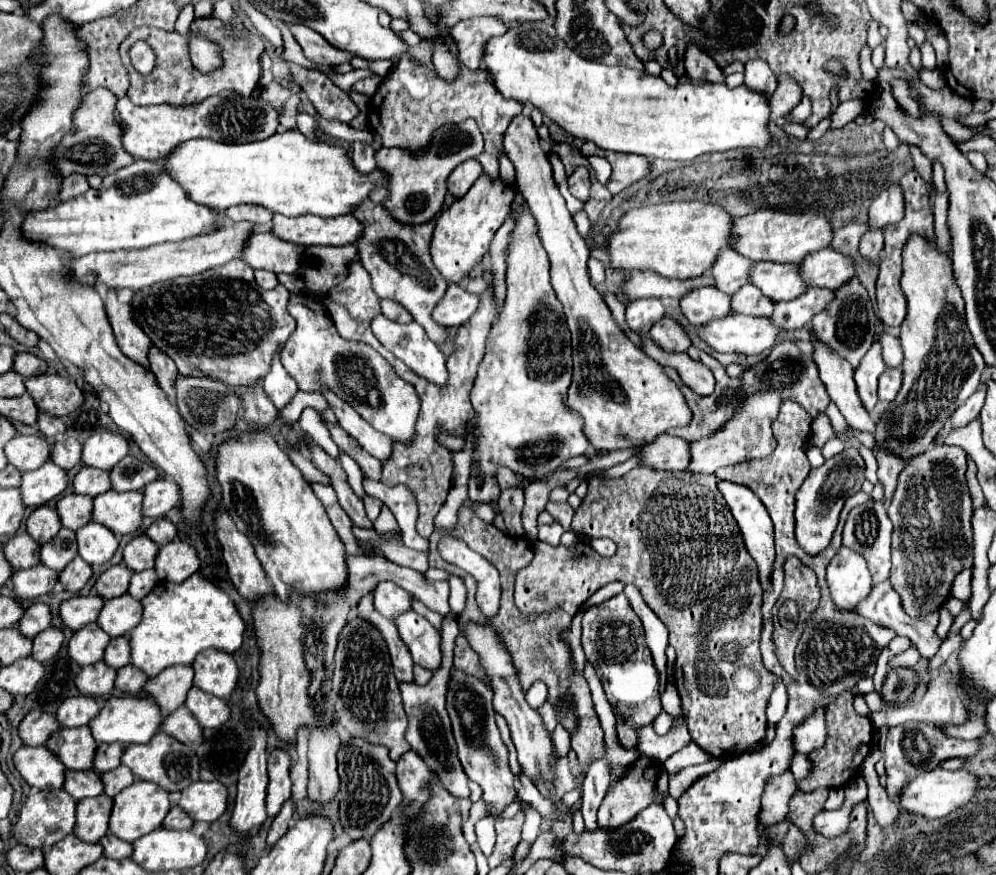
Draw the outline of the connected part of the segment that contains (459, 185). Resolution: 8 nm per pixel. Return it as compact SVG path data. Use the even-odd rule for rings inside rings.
M466 160L460 166L452 170L452 174L446 180L446 188L454 198L460 198L468 192L468 188L476 182L476 178L482 174L482 166L476 160Z

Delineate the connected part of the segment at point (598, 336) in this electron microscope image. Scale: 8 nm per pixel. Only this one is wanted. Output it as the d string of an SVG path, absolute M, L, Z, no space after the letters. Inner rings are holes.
M518 114L516 120L512 120L504 136L504 152L516 168L518 192L524 196L538 222L538 234L550 258L552 286L564 306L566 322L572 332L574 366L566 404L580 414L584 436L594 450L604 452L634 444L650 444L668 428L686 426L692 420L692 412L678 386L664 374L664 368L656 360L642 354L616 326L602 294L592 286L586 272L586 240L578 234L572 214L558 192L548 154L542 150L530 116Z

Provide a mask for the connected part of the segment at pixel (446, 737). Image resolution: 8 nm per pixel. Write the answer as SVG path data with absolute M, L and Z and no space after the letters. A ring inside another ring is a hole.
M452 652L442 654L442 664L434 672L434 678L426 686L418 684L400 684L402 700L404 700L404 710L408 714L408 730L406 730L406 740L420 754L420 758L426 762L426 766L438 776L440 784L456 798L470 798L470 788L468 788L468 776L464 774L464 768L456 756L456 742L452 736L450 728L450 718L446 712L446 690L448 690L448 676L452 668Z

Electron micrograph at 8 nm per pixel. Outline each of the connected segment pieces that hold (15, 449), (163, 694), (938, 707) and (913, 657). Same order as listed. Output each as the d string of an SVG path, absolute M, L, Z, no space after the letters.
M18 434L6 446L6 458L20 472L36 470L50 460L50 444L42 436L22 436Z
M172 666L168 670L162 670L156 678L150 678L144 690L156 702L160 702L164 714L168 714L184 704L186 694L192 688L192 680L194 680L192 666Z
M944 664L940 666L940 674L928 682L928 688L926 688L926 694L924 698L914 706L910 704L908 708L902 706L902 708L886 708L886 710L880 710L880 712L872 712L867 706L862 696L856 696L853 702L854 708L858 714L862 716L869 716L872 720L872 724L876 728L882 728L882 726L896 726L896 724L904 724L904 722L928 722L928 724L962 724L966 718L964 718L964 702L960 698L960 694L956 692L956 684L954 684L954 676L950 672L950 668Z
M914 646L914 648L908 648L906 652L894 656L894 658L890 660L890 668L898 668L898 666L916 666L918 660L920 660L920 654L918 654L918 648Z

